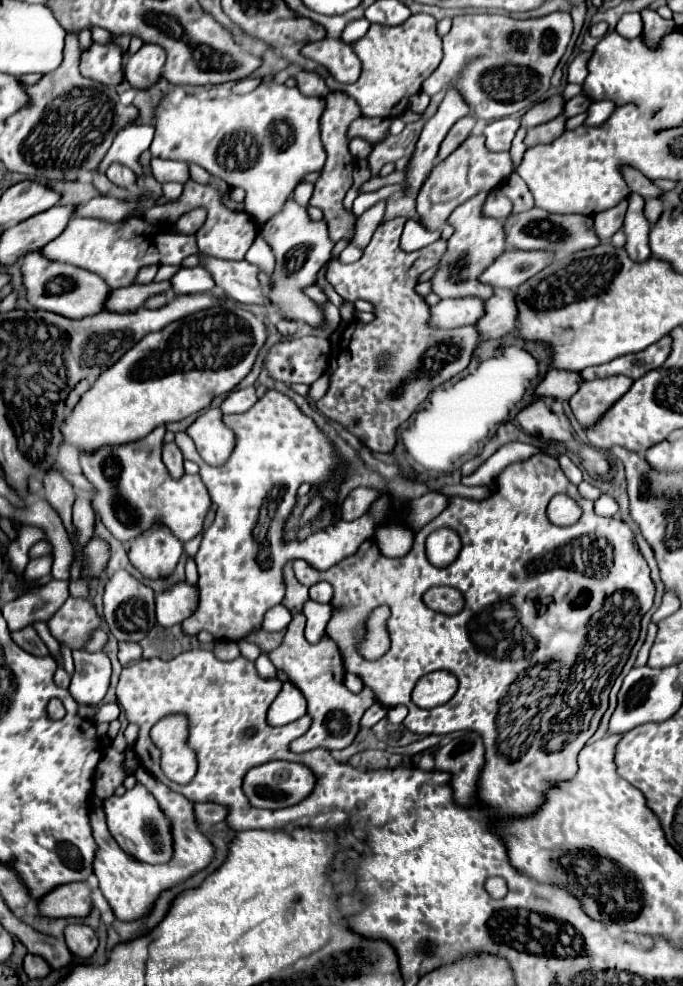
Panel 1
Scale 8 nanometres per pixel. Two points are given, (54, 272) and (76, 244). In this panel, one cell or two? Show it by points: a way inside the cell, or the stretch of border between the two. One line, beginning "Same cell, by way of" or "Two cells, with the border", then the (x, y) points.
Two cells, with the border (41, 250), (42, 254), (51, 261), (68, 263), (73, 265), (73, 267), (95, 272), (99, 277), (103, 278), (103, 281), (110, 287), (110, 290)

